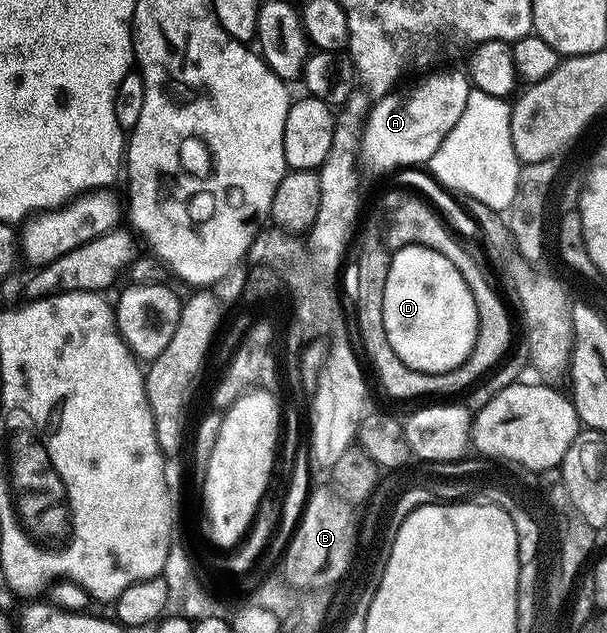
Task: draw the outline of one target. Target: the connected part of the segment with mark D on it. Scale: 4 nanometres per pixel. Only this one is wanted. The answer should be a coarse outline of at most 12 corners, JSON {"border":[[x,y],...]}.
{"border":[[403,246],[385,280],[385,336],[440,374],[473,352],[479,313],[454,264]]}

